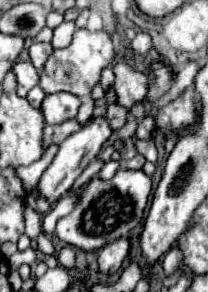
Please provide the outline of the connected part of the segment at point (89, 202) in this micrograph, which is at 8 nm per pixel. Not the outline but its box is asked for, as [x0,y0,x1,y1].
[55,169,151,251]

